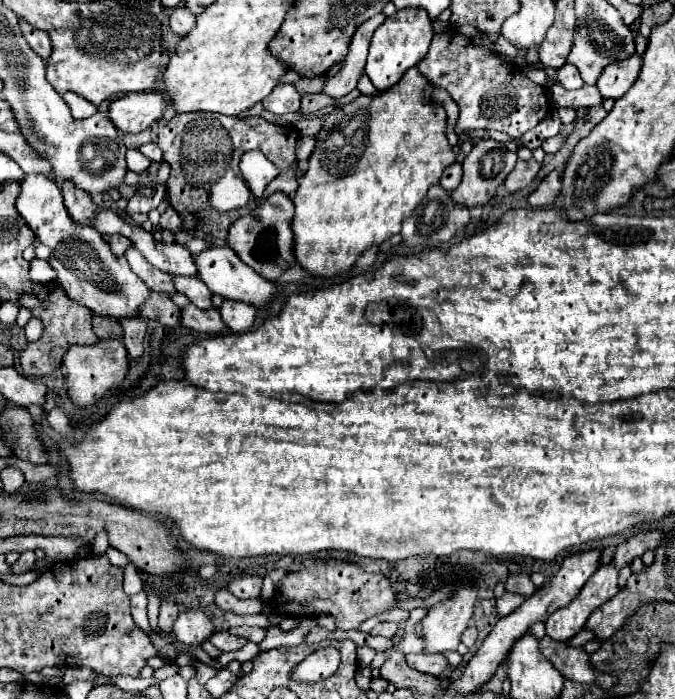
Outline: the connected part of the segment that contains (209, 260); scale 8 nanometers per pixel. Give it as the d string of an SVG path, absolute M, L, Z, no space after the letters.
M229 246L207 248L207 250L203 250L203 252L199 252L199 254L193 256L193 264L197 268L197 276L205 282L205 286L213 294L219 294L223 298L243 300L243 302L251 302L255 306L261 306L263 302L267 302L275 294L273 282L261 278L255 270L251 270L247 264L243 264Z

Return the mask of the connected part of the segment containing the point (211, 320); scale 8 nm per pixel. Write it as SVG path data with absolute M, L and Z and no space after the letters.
M187 304L181 308L179 322L191 330L197 330L197 332L211 332L211 334L217 332L219 334L225 330L225 324L223 324L217 308L201 310L193 304Z

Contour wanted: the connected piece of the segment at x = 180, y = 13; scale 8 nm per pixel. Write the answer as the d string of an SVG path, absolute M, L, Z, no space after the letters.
M175 8L171 12L171 30L185 38L195 28L195 16L187 8Z

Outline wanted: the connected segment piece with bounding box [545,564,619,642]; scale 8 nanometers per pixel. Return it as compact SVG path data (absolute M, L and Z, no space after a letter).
M613 564L599 566L599 570L581 588L577 598L569 606L555 610L547 618L547 622L545 622L547 636L551 636L553 640L559 640L559 642L573 638L583 628L589 614L619 592L617 574L619 572Z

